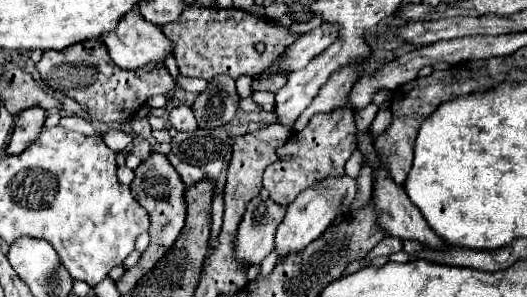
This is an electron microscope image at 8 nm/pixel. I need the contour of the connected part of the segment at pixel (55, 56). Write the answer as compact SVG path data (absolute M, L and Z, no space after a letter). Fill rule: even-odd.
M99 40L71 46L65 52L45 50L43 58L37 64L37 70L41 74L41 80L51 90L77 100L81 106L85 106L91 120L107 124L129 122L151 96L167 94L173 88L173 78L163 64L161 68L139 68L135 72L121 70L117 64L113 64L105 44Z

